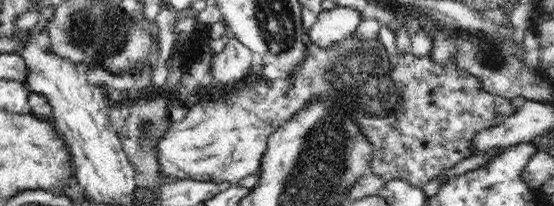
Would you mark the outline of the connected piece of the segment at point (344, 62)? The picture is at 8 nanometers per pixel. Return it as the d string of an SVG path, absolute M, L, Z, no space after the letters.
M352 34L346 36L338 48L334 46L326 50L308 41L307 56L292 76L280 77L278 80L250 81L250 84L240 82L230 92L226 92L226 96L224 92L206 96L208 98L202 98L189 107L184 119L171 121L168 130L164 130L166 134L156 146L160 173L168 180L192 179L236 184L249 174L262 171L262 156L266 154L269 137L312 100L325 98L327 106L346 108L349 117L358 124L365 139L374 147L367 173L381 176L385 182L403 180L412 186L423 187L430 180L438 178L444 170L450 170L464 158L470 158L474 154L474 136L495 126L498 114L495 96L482 89L482 83L476 75L456 69L453 60L441 66L433 62L430 55L416 58L411 52L399 53L394 67L389 64L384 45L378 38L358 39Z

